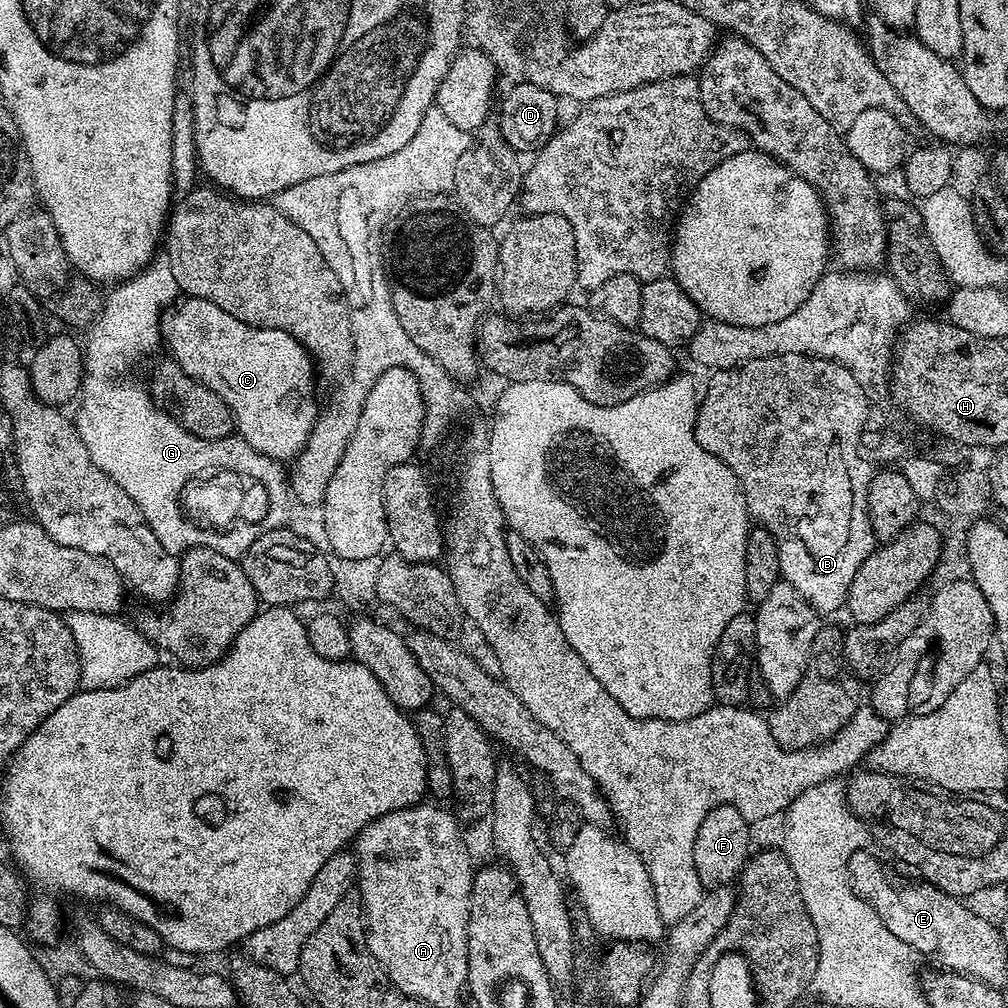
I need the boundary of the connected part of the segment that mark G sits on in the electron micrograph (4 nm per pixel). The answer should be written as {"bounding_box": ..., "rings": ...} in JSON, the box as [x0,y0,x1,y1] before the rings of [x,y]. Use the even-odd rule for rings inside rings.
{"bounding_box":[74,258,290,561],"rings":[[[156,258],[148,267],[136,273],[131,280],[117,283],[112,293],[108,292],[103,297],[103,308],[96,320],[87,329],[88,344],[83,345],[84,356],[84,379],[82,395],[79,397],[80,409],[74,412],[74,423],[82,442],[86,442],[86,450],[90,450],[90,458],[107,476],[130,498],[134,498],[134,506],[142,510],[144,523],[154,530],[158,542],[169,554],[183,554],[189,548],[209,548],[218,554],[228,556],[231,560],[239,561],[254,546],[254,542],[263,532],[269,532],[275,528],[285,527],[288,521],[288,500],[290,504],[290,480],[286,475],[283,463],[266,454],[258,454],[250,442],[240,439],[239,435],[233,434],[221,440],[203,440],[181,426],[169,412],[164,411],[155,400],[152,399],[151,391],[144,388],[136,380],[127,380],[124,375],[128,368],[132,368],[143,356],[148,356],[156,347],[162,344],[162,313],[169,306],[177,303],[181,295],[178,282],[174,279],[167,259]],[[210,462],[216,462],[219,466],[227,466],[236,470],[244,468],[248,476],[253,476],[258,483],[264,484],[268,491],[268,513],[261,518],[260,524],[242,524],[227,527],[223,530],[204,528],[196,524],[185,515],[182,507],[184,490],[196,475],[196,468],[207,469]]]}

